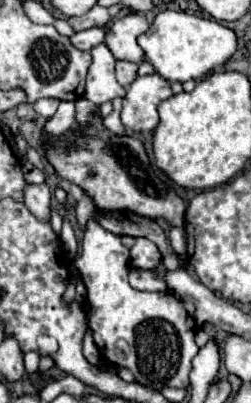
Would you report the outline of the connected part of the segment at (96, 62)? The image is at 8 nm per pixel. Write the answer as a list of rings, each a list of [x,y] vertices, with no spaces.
[[[97,44],[93,46],[91,56],[93,64],[89,66],[87,74],[85,98],[89,98],[89,102],[97,106],[115,98],[123,98],[125,88],[115,80],[115,58],[109,48],[105,44]]]

